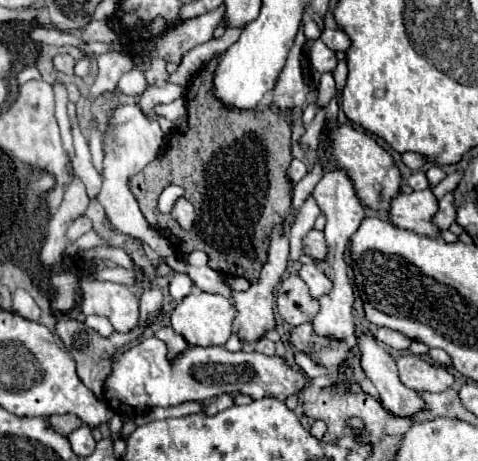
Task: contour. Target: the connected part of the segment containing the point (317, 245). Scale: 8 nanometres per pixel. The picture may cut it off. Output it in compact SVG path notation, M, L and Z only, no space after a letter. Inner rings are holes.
M312 228L306 236L304 236L304 254L320 260L326 254L326 242L324 242L324 232Z

